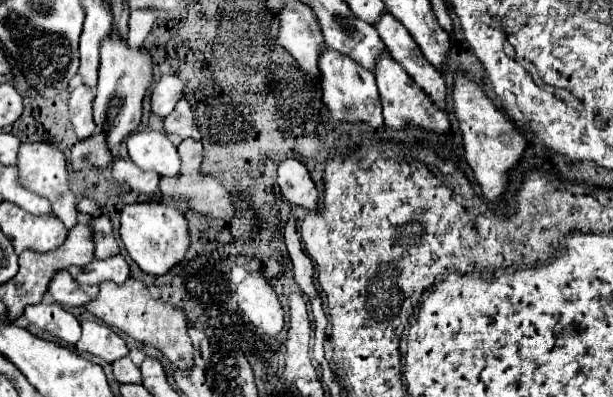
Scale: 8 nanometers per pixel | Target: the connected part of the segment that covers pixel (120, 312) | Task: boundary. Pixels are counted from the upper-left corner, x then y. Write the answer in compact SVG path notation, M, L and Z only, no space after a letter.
M130 278L124 284L114 284L114 282L102 282L98 296L86 304L84 308L88 312L92 312L96 318L100 318L106 326L118 328L120 332L124 332L126 336L134 338L136 342L142 344L150 344L154 348L158 348L166 358L170 358L170 362L178 368L178 370L190 370L194 364L194 356L196 350L192 346L192 340L188 336L188 316L184 310L162 302L162 300L154 300L146 288L146 284Z

